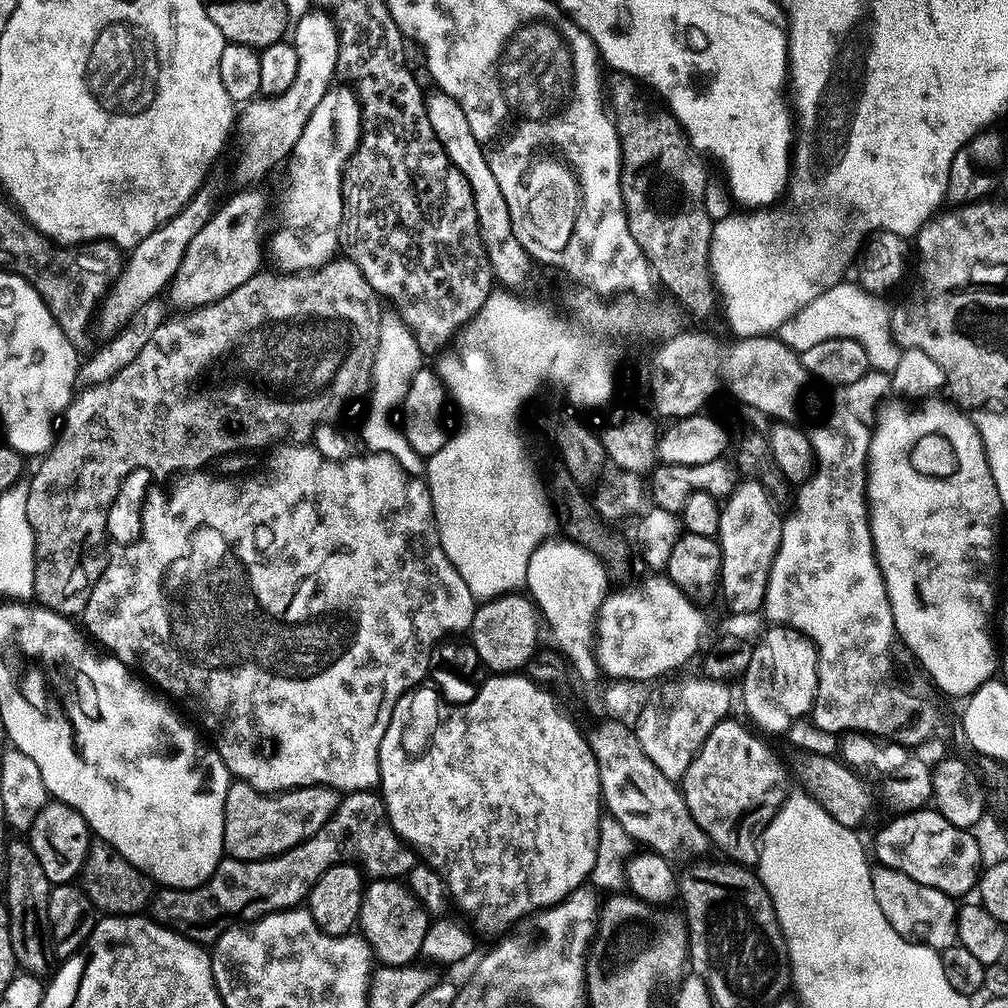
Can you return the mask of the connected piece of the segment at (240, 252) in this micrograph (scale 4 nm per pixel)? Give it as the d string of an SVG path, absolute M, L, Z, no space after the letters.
M240 190L237 196L213 211L202 230L189 243L181 266L166 289L166 300L176 310L204 308L226 298L242 282L257 275L260 268L260 219L264 216L264 196L256 190Z

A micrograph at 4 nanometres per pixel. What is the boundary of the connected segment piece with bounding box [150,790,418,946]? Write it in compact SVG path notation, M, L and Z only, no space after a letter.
M375 791L367 792L350 792L341 799L340 805L336 807L332 816L325 824L317 830L310 838L306 838L301 844L295 844L290 850L286 850L277 856L268 856L264 860L234 860L231 858L222 858L218 862L218 866L214 870L214 874L210 874L210 878L206 878L206 882L202 882L196 888L170 888L167 886L161 887L159 891L153 895L150 901L150 916L157 924L163 924L165 928L171 928L173 932L182 934L186 939L193 940L195 944L203 944L211 946L216 943L222 933L228 928L243 926L252 923L253 920L260 920L264 916L269 916L271 912L287 912L295 909L297 906L303 905L307 901L310 890L314 886L314 882L318 882L318 878L322 878L322 874L326 874L326 870L330 870L330 866L335 864L355 864L360 869L365 877L372 880L395 880L397 878L407 877L408 871L412 869L418 862L418 857L403 840L400 835L392 828L392 824L388 820L388 812L384 808L383 799Z

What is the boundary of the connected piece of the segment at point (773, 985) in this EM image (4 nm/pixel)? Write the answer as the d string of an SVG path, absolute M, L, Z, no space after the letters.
M727 858L708 859L693 859L685 863L688 865L684 869L681 867L678 872L678 900L679 903L684 903L682 915L688 926L691 971L707 981L713 1001L720 1004L732 1004L743 996L756 996L759 992L764 992L766 1001L776 1001L789 991L790 969L788 947L784 945L784 936L780 932L780 923L770 894L751 867Z

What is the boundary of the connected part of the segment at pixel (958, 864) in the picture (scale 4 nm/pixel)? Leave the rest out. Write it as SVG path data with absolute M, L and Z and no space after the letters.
M935 807L891 817L892 821L876 836L876 856L881 865L897 868L922 886L944 891L953 898L964 898L977 887L982 871L979 844L967 828L954 826Z

